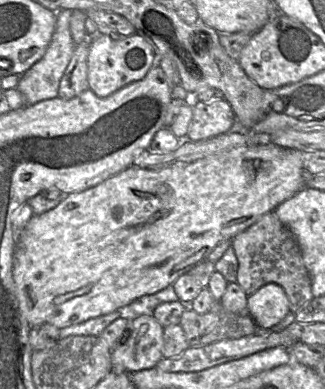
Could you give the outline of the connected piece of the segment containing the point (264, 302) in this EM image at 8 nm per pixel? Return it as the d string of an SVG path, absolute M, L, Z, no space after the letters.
M270 283L247 296L247 311L257 327L271 329L289 313L289 301L282 287Z

